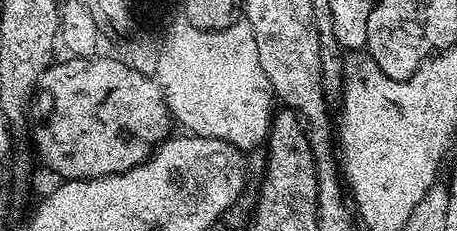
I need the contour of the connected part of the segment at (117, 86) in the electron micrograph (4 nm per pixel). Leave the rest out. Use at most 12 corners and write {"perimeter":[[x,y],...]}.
{"perimeter":[[77,58],[85,179],[141,165],[172,133],[155,79]]}

